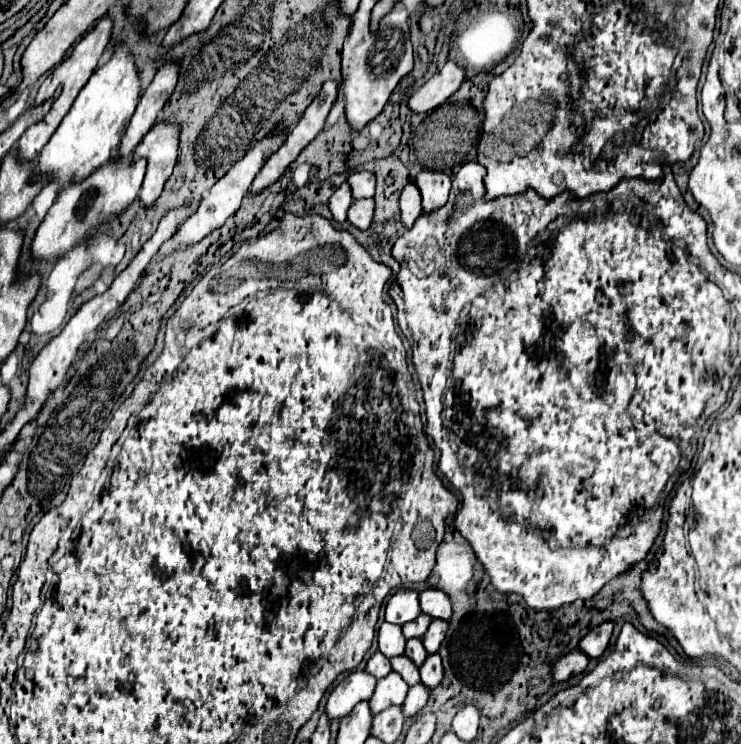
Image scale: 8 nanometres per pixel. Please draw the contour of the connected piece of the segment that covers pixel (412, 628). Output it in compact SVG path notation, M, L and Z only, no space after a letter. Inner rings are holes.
M421 613L417 619L413 619L413 621L409 621L409 623L403 625L403 635L405 635L407 639L411 639L411 637L421 637L421 635L425 635L425 631L429 629L429 623L431 623L431 617L429 617L427 613Z

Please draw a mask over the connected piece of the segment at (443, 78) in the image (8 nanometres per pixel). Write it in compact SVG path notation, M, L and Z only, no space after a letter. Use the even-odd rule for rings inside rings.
M447 61L445 67L425 81L409 99L409 107L417 113L427 113L445 103L465 81L465 67L457 61Z

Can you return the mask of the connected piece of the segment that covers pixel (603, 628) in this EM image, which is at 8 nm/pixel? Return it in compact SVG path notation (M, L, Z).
M605 621L603 625L595 627L591 633L587 633L581 643L579 643L579 649L585 651L589 657L601 657L607 647L609 647L609 639L611 639L611 633L613 633L613 627L615 623L613 621Z

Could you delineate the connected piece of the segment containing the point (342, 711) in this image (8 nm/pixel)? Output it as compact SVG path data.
M365 669L351 671L329 695L327 715L329 719L345 717L361 699L371 699L377 679Z

